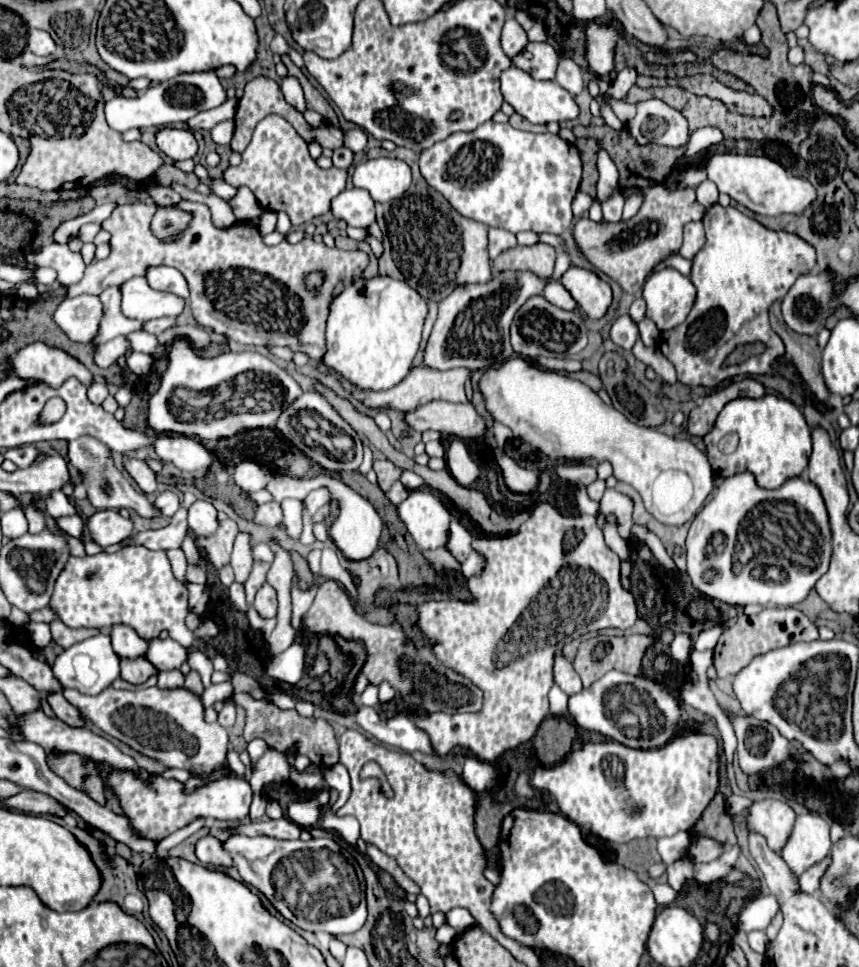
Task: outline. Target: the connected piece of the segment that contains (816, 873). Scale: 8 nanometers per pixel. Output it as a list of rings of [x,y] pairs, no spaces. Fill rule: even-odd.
[[[826,857],[824,861],[812,865],[808,871],[804,871],[804,875],[798,879],[798,891],[802,891],[802,893],[814,893],[818,889],[818,881],[820,881],[822,873],[826,871],[828,863],[830,863],[830,857]]]

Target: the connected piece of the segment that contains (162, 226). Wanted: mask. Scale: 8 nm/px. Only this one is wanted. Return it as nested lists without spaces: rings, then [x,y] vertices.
[[[158,207],[154,221],[152,221],[152,231],[158,239],[174,239],[190,221],[190,215],[178,209],[166,209],[166,207]]]

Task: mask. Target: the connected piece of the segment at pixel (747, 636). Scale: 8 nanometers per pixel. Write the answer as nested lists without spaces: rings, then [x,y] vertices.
[[[774,607],[764,609],[756,615],[740,615],[736,623],[720,635],[720,641],[714,649],[714,667],[718,671],[718,677],[730,677],[738,673],[742,667],[746,667],[752,661],[752,657],[760,653],[786,647],[790,643],[816,641],[816,639],[818,639],[818,627],[800,609],[794,607]]]

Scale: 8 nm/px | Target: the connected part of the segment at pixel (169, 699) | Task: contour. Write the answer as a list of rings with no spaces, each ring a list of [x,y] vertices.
[[[108,687],[94,697],[76,689],[66,689],[64,697],[104,733],[120,739],[138,753],[160,761],[164,767],[178,767],[190,773],[208,773],[226,763],[228,731],[220,723],[206,723],[200,697],[184,687],[170,691],[162,691],[158,687],[116,691],[114,687]]]

